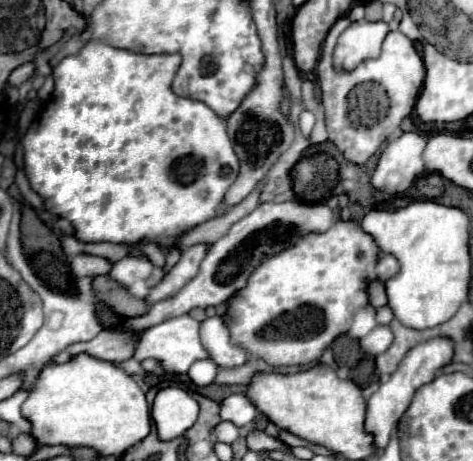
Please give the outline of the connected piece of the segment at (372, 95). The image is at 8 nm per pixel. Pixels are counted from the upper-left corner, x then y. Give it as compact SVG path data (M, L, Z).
M340 17L328 31L316 65L316 75L318 87L322 91L322 105L326 109L330 141L344 153L348 161L366 163L378 151L378 147L400 127L402 119L412 113L426 77L426 67L414 49L414 43L400 31L390 31L378 59L368 59L350 73L336 71L330 61L330 49L334 49L338 35L348 25L350 19Z

